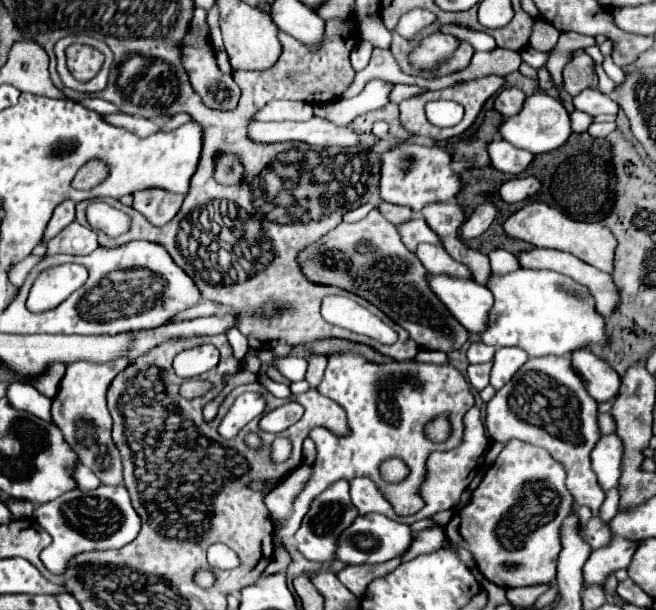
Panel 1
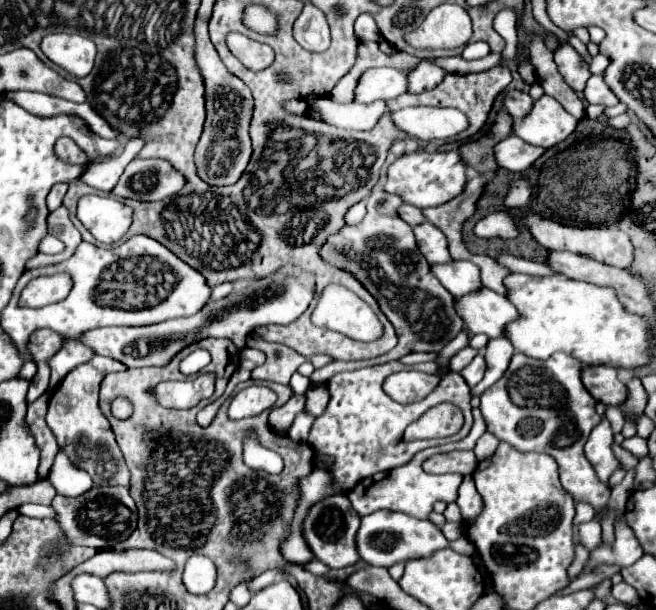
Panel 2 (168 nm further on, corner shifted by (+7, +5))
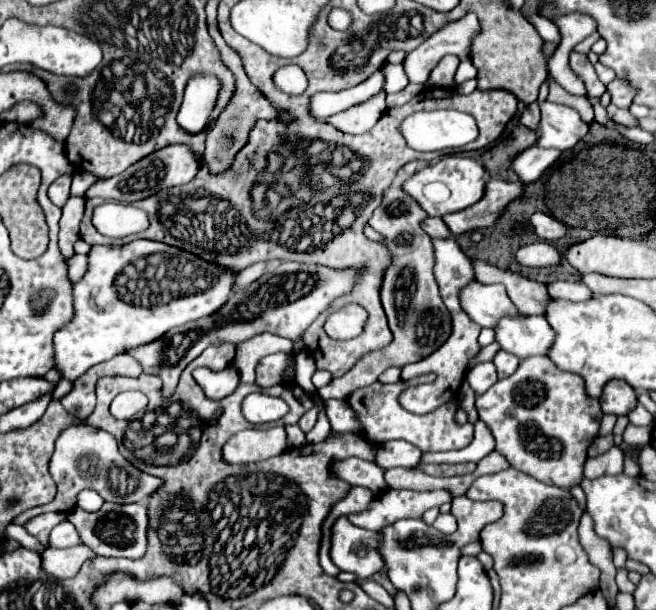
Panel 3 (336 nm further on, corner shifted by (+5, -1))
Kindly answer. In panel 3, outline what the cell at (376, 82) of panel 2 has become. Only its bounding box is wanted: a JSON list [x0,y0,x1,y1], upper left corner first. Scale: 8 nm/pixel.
[404,12,478,84]

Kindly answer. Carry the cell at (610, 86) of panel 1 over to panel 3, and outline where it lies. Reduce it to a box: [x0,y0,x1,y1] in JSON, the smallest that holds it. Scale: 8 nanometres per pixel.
[530,16,560,44]

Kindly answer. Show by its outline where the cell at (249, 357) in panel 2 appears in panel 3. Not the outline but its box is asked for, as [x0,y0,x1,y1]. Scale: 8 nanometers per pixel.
[256,354,290,388]

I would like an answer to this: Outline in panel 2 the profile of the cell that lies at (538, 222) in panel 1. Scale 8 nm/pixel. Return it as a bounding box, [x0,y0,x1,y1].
[522,214,634,268]

